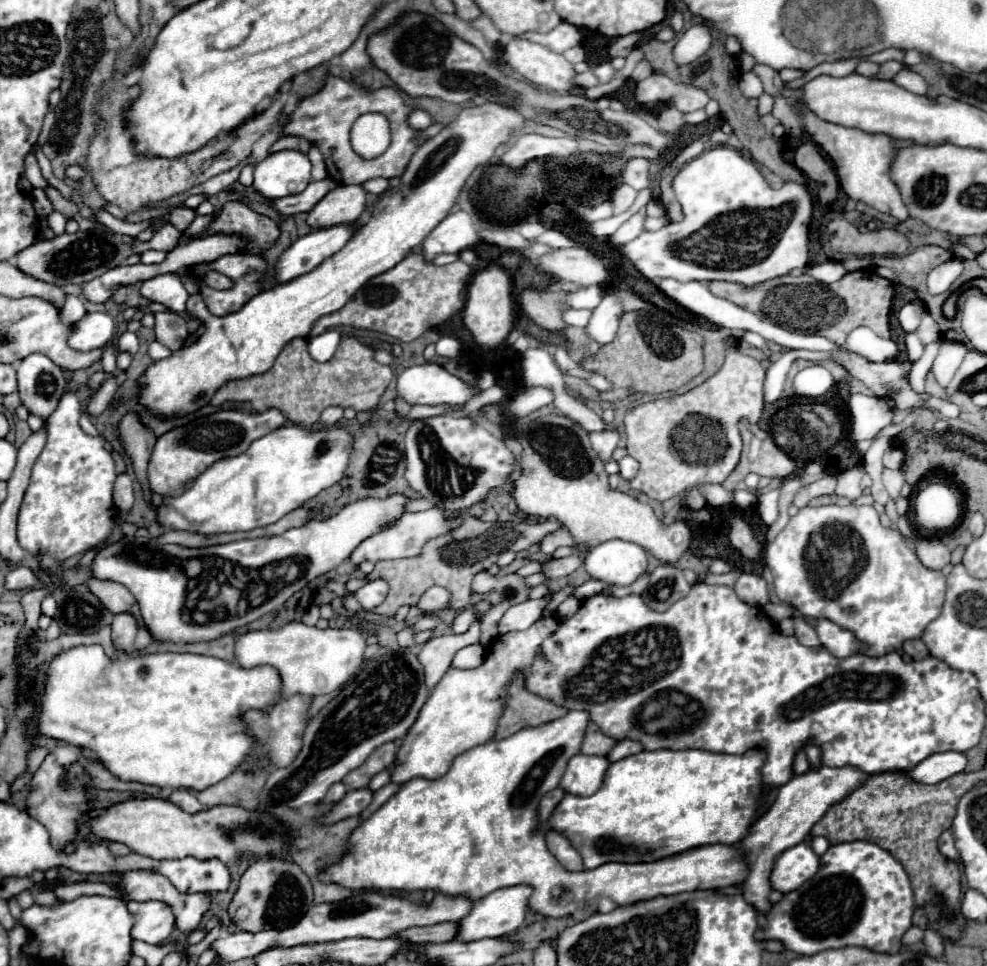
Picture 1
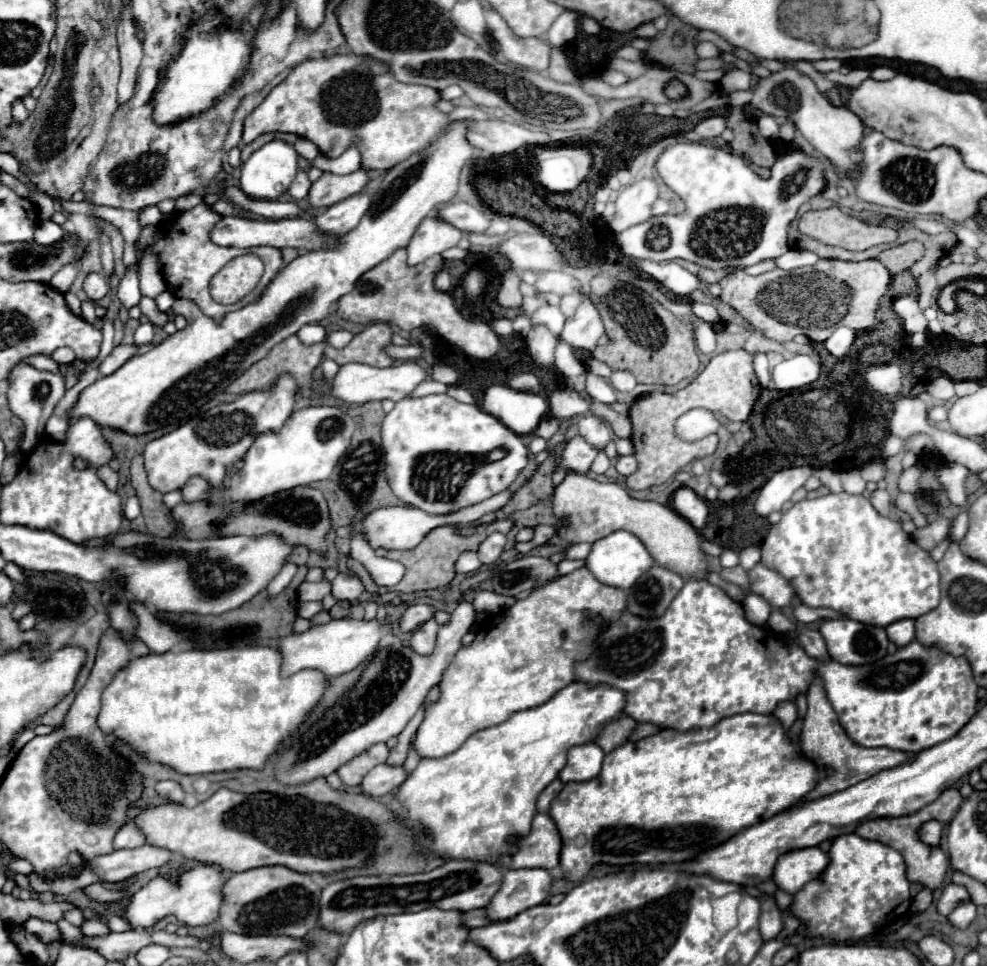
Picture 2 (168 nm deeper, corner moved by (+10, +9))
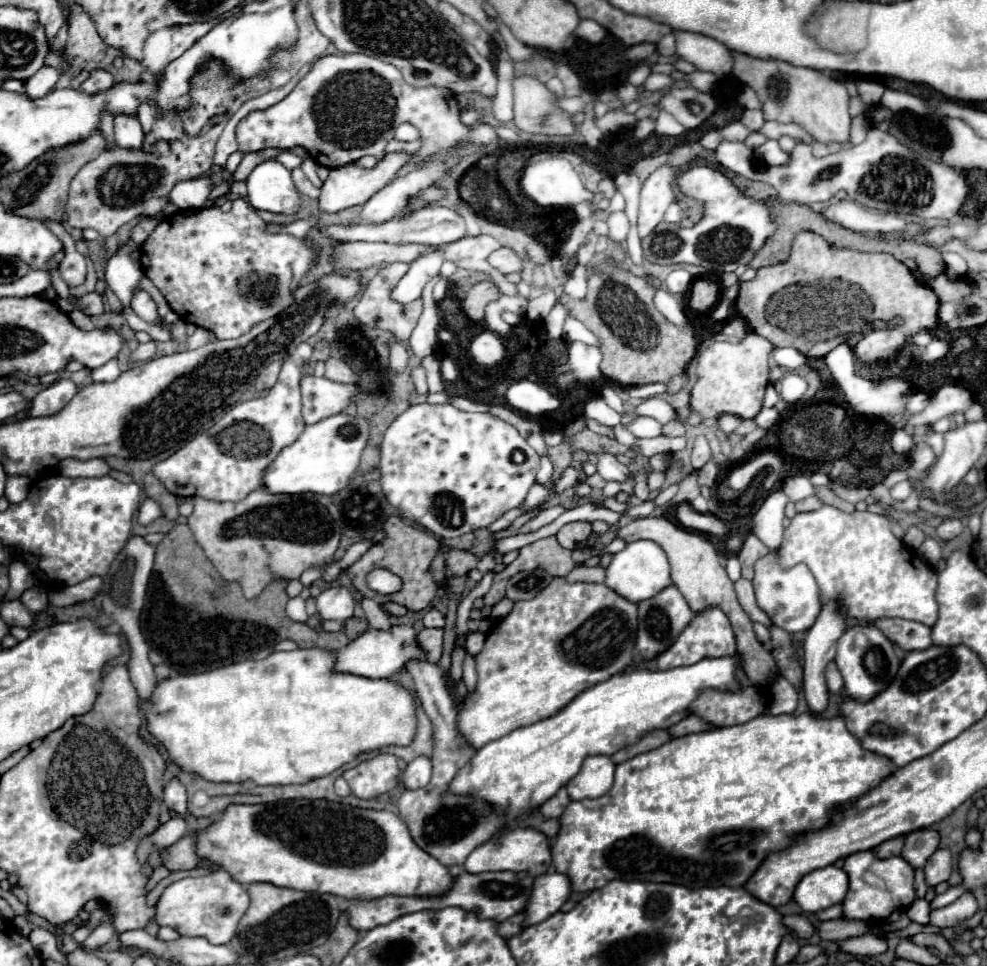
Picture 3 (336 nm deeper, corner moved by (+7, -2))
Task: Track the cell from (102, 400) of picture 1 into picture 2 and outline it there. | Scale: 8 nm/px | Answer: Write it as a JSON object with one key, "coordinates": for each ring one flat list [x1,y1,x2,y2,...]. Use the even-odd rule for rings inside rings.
{"coordinates":[[132,344,132,346,116,346,114,350,112,350,112,354,100,364,100,374,102,376,110,376,110,374,114,374,126,360,130,360,132,356,136,354,136,346]]}

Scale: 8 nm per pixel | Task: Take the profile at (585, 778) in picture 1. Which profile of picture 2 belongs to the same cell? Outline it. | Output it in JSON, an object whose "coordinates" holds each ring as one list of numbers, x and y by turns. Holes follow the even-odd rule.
{"coordinates":[[588,742,582,746,574,746,568,750,568,762,560,772,562,782,586,782,598,776,602,768,604,752,598,748,598,744]]}

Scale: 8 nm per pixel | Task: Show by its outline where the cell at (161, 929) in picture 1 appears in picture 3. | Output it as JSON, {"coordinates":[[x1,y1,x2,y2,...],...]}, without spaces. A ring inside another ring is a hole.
{"coordinates":[[217,869,205,877,185,877,171,883,157,901,155,923,173,927,179,935,207,937,213,945,227,945,237,931,237,923,249,907,247,889,237,883,225,869]]}

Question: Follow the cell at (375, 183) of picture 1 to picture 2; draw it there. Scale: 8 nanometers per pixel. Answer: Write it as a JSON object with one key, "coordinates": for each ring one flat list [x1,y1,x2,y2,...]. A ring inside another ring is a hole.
{"coordinates":[[352,142,348,146,348,150,336,158,336,160,330,160,330,158,324,158,324,156,318,156,312,166,324,170,324,172,332,172,332,174,352,174,360,168,360,150,356,146,356,142]]}

